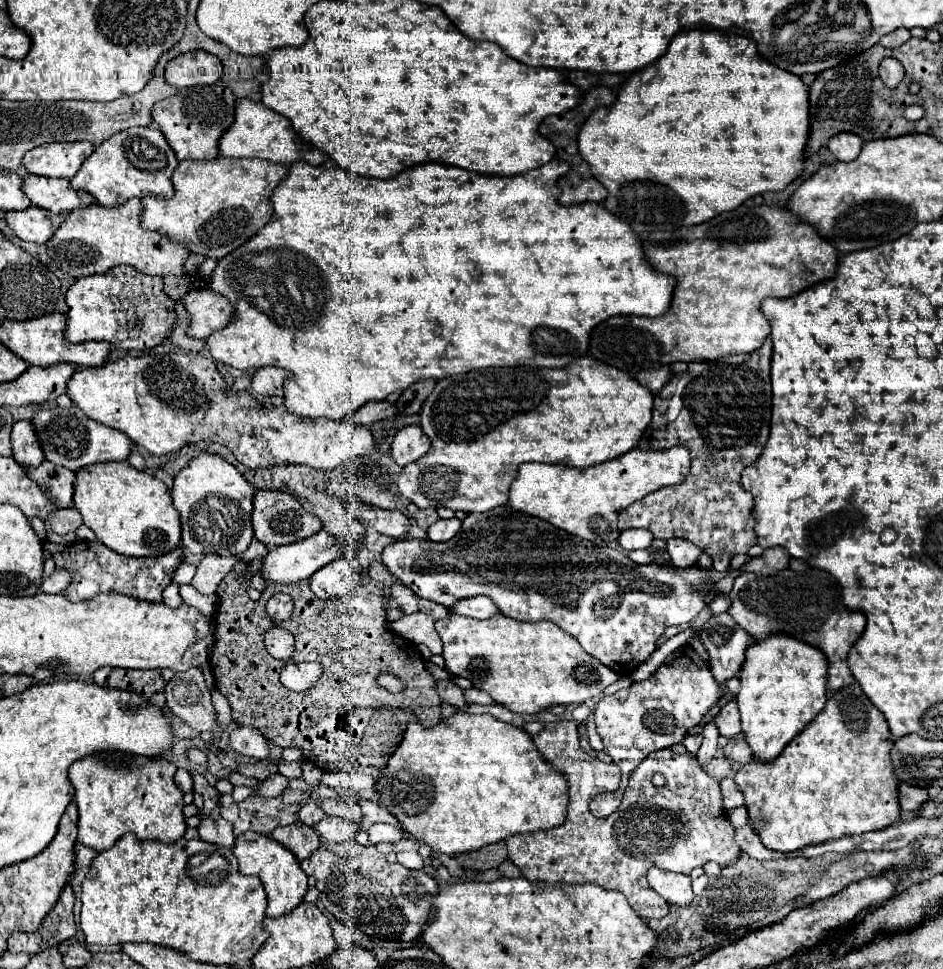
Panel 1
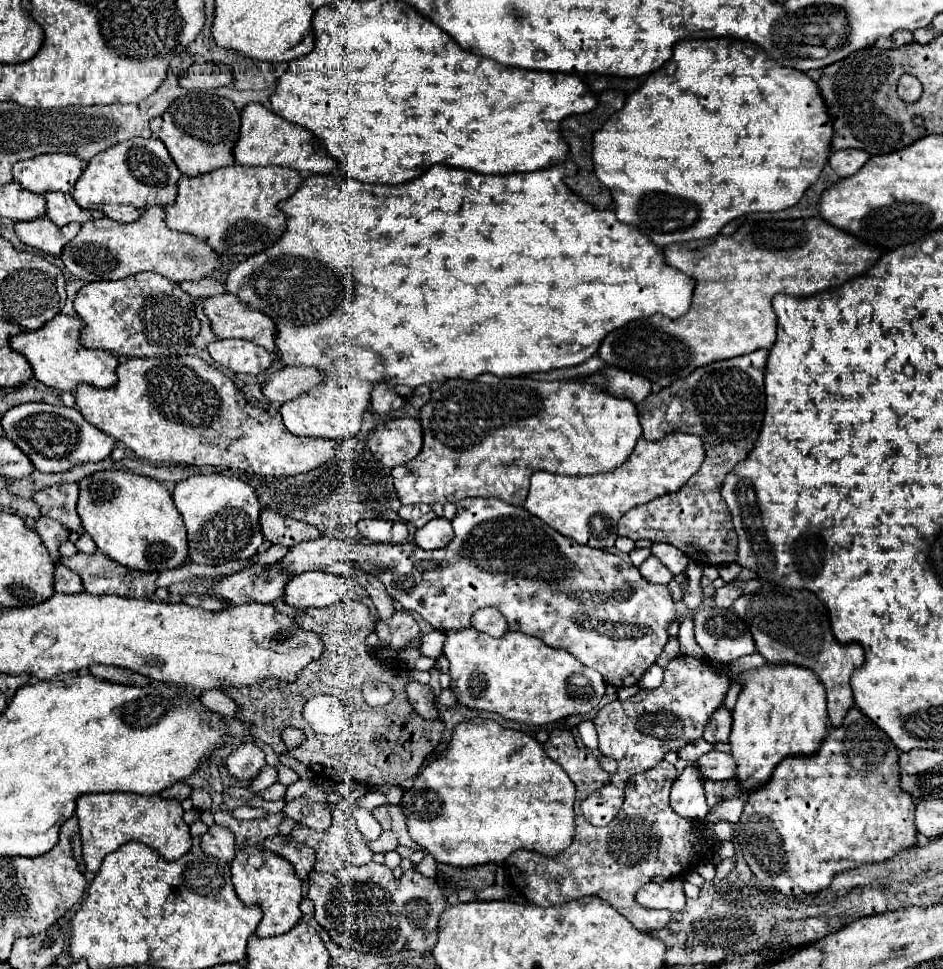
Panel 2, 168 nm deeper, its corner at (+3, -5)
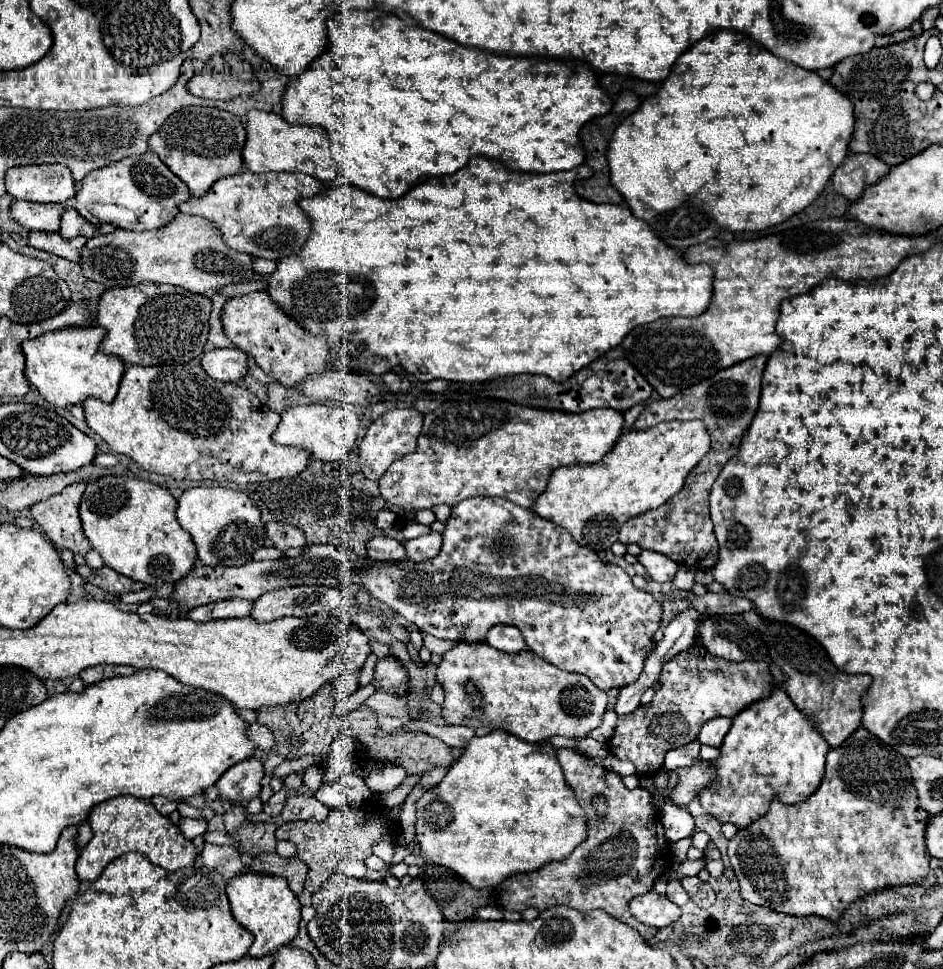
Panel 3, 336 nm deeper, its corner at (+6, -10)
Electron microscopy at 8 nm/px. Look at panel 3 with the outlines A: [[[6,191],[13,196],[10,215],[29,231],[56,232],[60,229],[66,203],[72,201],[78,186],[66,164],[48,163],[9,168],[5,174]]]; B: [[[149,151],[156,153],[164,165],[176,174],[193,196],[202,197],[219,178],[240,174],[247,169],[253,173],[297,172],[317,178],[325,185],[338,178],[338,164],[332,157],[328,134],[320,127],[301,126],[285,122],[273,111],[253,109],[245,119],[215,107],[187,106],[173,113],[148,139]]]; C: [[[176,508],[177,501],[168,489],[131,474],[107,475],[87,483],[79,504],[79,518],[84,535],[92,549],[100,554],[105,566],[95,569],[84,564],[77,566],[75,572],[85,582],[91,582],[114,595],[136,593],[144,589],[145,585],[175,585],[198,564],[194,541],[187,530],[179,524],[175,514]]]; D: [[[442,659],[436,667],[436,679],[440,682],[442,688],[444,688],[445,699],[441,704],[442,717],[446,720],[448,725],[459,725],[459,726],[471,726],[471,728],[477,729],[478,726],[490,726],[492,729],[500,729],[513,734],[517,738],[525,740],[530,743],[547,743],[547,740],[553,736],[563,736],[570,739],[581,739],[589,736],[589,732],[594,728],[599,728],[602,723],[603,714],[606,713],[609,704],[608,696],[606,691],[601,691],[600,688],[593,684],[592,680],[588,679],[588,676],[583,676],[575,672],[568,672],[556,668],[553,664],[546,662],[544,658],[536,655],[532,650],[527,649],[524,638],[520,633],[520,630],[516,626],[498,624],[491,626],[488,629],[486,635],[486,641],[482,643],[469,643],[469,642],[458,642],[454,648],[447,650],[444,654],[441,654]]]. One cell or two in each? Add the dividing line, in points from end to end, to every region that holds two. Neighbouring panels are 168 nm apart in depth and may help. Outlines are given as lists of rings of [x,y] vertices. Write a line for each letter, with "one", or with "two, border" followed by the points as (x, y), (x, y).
A: two, border (13, 199), (24, 199), (29, 202), (65, 203)
B: two, border (244, 120), (245, 141), (241, 150), (241, 160), (245, 168)
C: two, border (105, 566), (107, 565), (145, 584)
D: two, border (485, 642), (508, 652), (526, 649)

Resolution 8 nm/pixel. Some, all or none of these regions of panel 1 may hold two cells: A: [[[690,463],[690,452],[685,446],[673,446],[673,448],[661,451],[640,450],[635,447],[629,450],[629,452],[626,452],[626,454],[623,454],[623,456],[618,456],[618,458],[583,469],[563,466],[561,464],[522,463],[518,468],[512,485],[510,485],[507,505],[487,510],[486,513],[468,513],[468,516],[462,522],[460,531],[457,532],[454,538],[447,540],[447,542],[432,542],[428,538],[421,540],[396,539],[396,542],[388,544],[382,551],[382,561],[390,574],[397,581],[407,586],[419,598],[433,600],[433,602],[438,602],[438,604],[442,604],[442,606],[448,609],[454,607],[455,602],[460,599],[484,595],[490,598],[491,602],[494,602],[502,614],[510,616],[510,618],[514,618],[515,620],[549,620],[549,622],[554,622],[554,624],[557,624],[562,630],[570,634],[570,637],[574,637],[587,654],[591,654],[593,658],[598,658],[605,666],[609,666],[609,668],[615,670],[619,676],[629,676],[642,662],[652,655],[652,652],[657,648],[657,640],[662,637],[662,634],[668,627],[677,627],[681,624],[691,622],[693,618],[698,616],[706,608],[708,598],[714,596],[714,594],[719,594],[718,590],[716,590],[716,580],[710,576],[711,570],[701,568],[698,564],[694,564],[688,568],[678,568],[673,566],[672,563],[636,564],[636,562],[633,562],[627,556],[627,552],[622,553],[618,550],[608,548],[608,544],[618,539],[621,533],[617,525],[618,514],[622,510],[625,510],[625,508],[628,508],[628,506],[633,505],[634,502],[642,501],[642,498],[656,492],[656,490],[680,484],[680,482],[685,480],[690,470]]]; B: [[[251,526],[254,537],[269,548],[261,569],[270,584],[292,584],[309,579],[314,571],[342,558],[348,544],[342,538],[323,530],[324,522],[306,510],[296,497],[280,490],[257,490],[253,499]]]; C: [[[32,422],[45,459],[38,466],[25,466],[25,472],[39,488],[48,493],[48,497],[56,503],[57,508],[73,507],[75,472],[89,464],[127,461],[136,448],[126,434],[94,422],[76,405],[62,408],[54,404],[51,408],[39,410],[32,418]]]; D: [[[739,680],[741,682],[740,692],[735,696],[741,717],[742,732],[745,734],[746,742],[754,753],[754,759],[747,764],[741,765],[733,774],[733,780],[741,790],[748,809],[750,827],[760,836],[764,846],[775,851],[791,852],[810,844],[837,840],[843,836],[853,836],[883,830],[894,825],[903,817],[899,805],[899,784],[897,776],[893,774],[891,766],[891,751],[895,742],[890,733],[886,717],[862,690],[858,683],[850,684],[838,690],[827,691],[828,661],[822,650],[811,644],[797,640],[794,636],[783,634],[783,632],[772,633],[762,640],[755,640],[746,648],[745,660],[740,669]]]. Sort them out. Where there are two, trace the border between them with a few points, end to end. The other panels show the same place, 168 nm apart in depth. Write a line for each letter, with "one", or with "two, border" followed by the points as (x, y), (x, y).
A: two, border (507, 505), (517, 511), (540, 517), (594, 544), (607, 547)
B: two, border (322, 530), (320, 529), (307, 537), (291, 543), (277, 545), (269, 549)
C: two, border (44, 459), (67, 467), (74, 473)
D: two, border (828, 692), (823, 707), (775, 757), (768, 761), (754, 759)

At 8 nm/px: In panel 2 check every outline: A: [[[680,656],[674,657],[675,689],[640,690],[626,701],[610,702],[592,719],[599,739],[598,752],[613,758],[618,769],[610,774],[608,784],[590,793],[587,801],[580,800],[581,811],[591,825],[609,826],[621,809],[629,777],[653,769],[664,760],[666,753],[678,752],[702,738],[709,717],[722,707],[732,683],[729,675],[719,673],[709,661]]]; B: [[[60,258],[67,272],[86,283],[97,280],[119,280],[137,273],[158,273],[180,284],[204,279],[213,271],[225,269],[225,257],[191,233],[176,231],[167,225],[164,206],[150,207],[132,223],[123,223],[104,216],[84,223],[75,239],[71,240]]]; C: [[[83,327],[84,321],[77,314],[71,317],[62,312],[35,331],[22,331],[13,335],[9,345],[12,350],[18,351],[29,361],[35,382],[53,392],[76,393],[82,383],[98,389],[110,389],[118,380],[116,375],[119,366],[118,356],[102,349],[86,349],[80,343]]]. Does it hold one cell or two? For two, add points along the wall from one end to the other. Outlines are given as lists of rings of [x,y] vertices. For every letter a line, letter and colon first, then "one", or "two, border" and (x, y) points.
A: one
B: one
C: one

